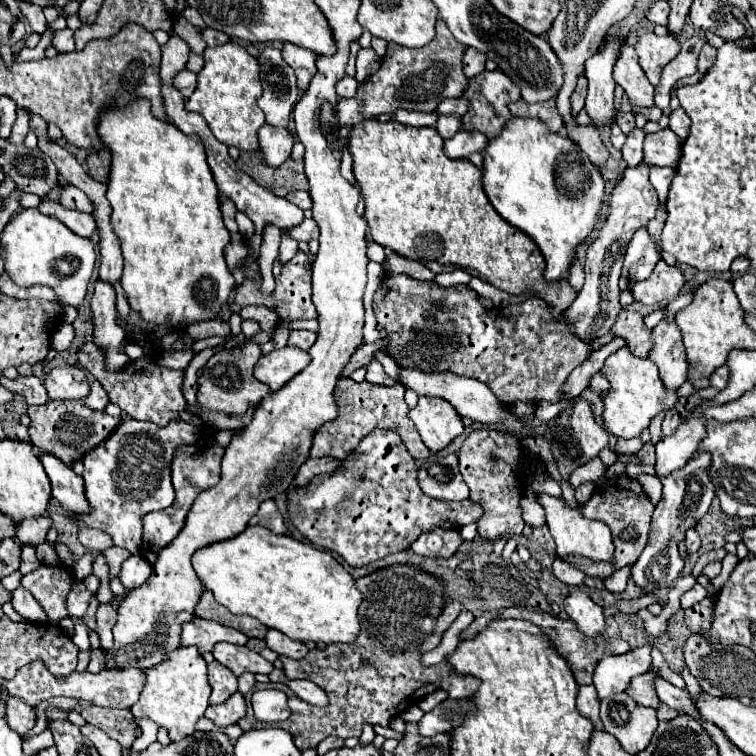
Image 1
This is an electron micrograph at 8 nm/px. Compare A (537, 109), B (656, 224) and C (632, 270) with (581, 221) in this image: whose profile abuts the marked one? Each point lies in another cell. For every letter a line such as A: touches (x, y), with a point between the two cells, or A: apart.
A: touches (540, 121)
B: apart
C: apart

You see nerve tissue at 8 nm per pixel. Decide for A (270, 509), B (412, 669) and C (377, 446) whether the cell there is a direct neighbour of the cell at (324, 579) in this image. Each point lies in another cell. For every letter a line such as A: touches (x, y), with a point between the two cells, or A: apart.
A: touches (268, 529)
B: touches (357, 616)
C: touches (313, 545)

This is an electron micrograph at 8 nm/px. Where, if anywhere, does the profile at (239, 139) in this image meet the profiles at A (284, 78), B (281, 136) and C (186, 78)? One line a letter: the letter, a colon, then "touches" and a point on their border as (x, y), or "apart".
A: touches (262, 90)
B: touches (258, 136)
C: touches (195, 89)

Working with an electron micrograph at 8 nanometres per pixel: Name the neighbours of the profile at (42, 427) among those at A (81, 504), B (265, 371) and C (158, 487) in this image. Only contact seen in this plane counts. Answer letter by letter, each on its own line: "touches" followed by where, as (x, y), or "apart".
A: touches (56, 457)
B: apart
C: touches (105, 439)

